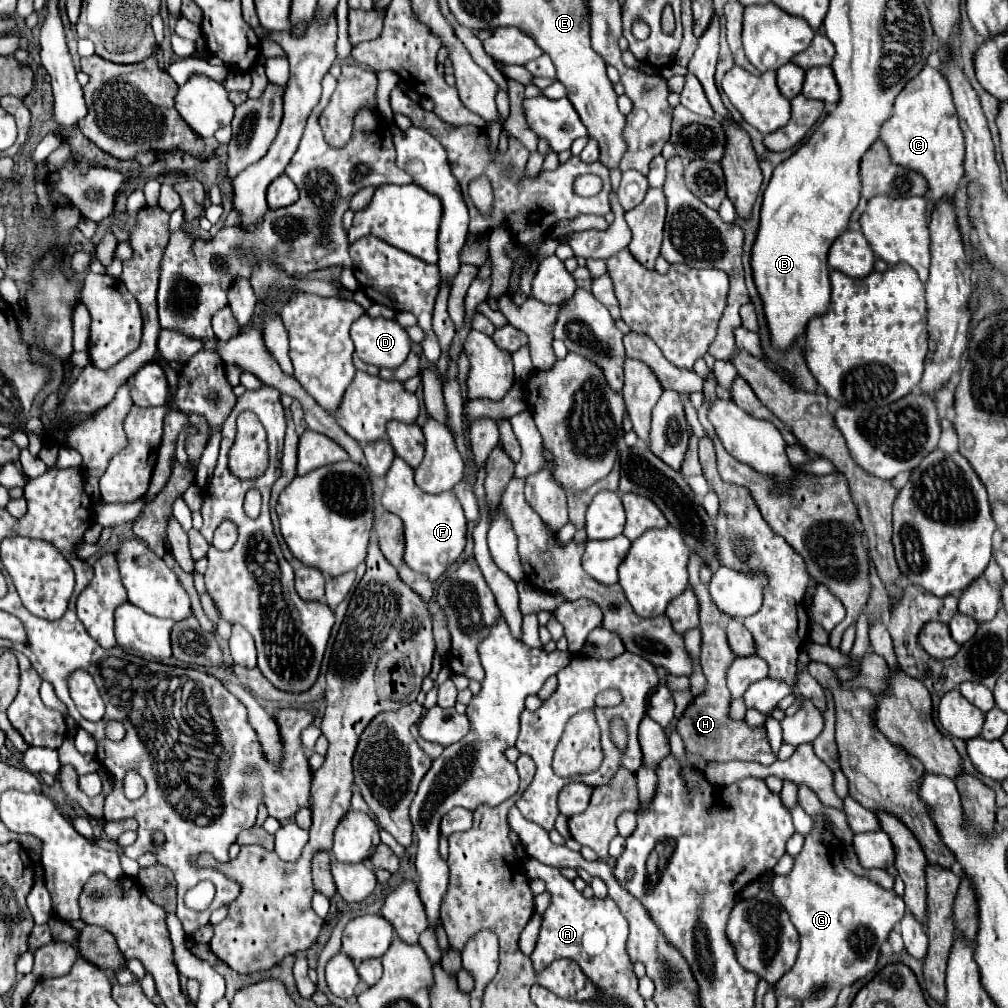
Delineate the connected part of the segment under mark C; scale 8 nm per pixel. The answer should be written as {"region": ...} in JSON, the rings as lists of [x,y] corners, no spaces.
{"region":[[[926,66],[916,78],[912,78],[904,90],[898,94],[896,102],[894,102],[894,110],[892,116],[882,124],[880,130],[880,140],[886,144],[892,160],[900,166],[906,168],[914,168],[916,172],[920,172],[930,186],[930,202],[928,202],[928,210],[932,210],[934,202],[938,202],[944,194],[948,194],[952,198],[956,184],[962,178],[964,172],[964,136],[962,130],[958,126],[958,114],[954,112],[954,102],[950,100],[950,84],[946,84],[946,78],[942,76],[940,70]]]}

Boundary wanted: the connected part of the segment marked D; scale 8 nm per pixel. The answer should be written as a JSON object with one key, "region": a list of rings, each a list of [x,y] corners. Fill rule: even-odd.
{"region":[[[362,314],[350,330],[356,354],[378,368],[398,368],[410,354],[410,338],[396,320]]]}

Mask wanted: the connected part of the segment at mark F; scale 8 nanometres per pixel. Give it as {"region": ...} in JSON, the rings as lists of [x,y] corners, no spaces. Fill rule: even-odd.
{"region":[[[394,458],[382,494],[382,506],[400,516],[404,522],[404,564],[414,572],[422,572],[428,580],[436,580],[464,550],[466,544],[466,518],[464,510],[452,490],[440,494],[426,494],[414,484],[414,470],[402,460]]]}

